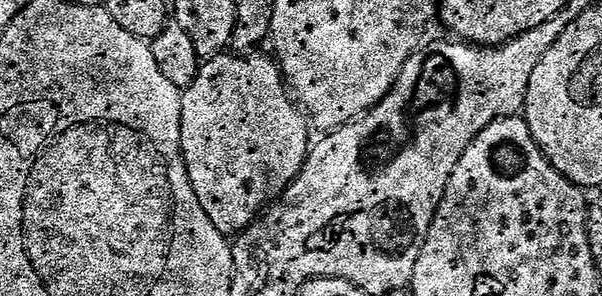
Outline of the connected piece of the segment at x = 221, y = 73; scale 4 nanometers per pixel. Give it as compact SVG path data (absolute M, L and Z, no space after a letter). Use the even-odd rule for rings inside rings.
M224 54L213 55L216 56L213 60L205 59L192 85L183 89L180 149L194 194L198 194L198 202L202 202L202 210L206 210L210 222L218 226L220 233L232 238L247 230L292 185L296 174L302 170L310 151L310 120L290 95L284 73L271 55L220 55ZM288 160L296 160L292 168ZM275 164L280 167L280 172L272 168Z

